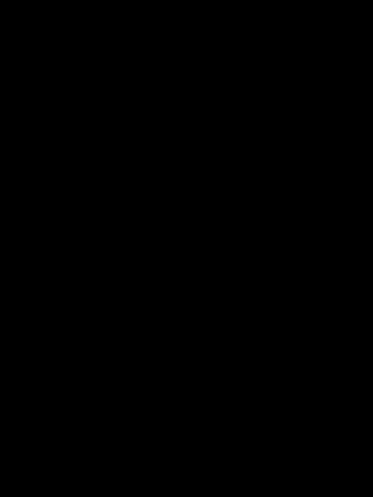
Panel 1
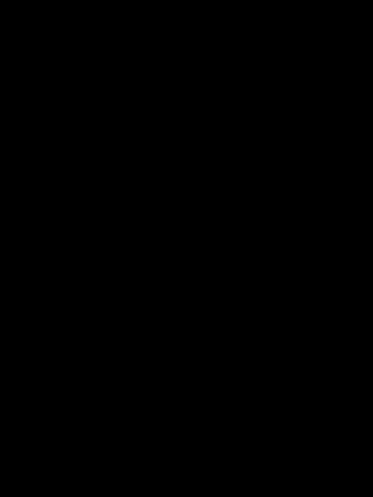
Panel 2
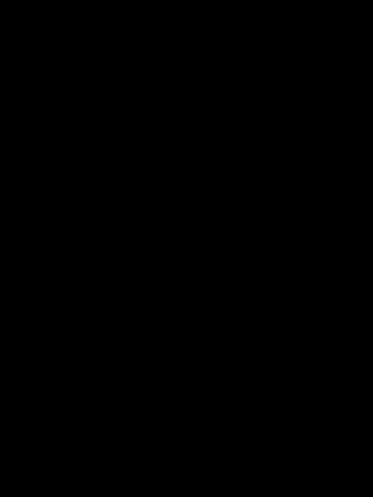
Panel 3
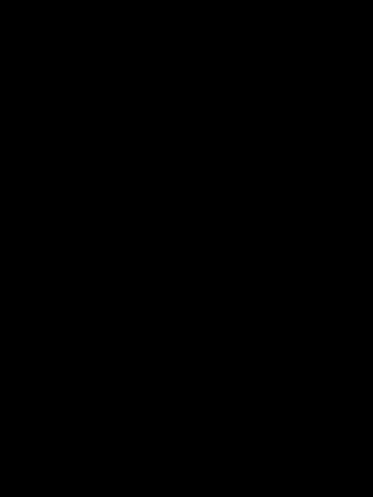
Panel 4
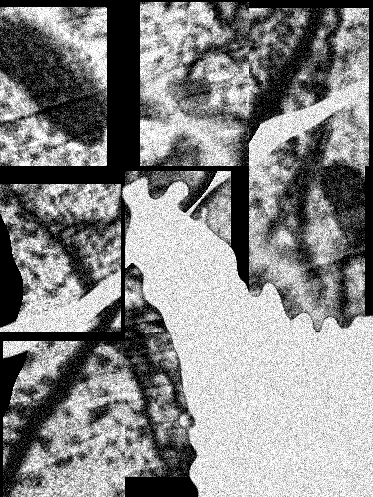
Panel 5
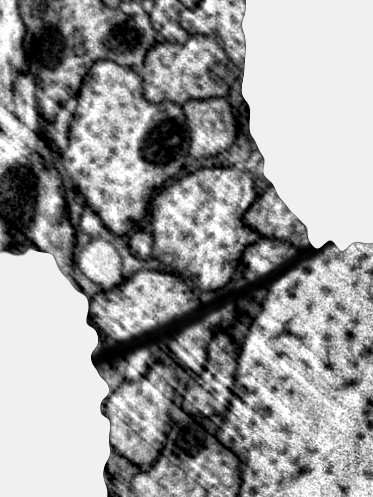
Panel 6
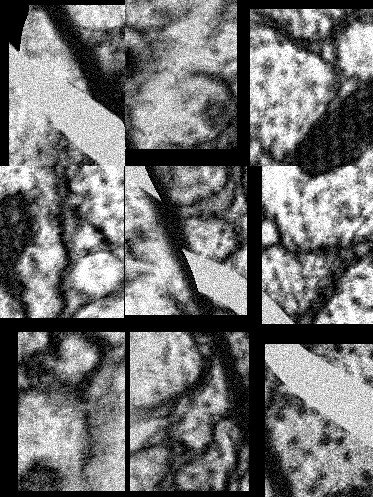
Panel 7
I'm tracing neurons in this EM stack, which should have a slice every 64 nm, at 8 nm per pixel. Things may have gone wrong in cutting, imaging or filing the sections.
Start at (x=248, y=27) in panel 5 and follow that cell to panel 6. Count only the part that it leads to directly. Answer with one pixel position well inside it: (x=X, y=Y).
(x=165, y=16)

